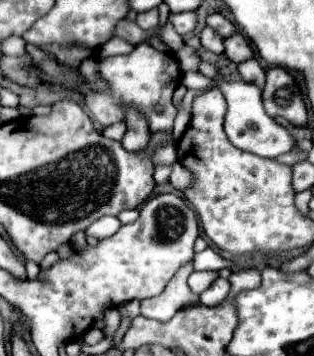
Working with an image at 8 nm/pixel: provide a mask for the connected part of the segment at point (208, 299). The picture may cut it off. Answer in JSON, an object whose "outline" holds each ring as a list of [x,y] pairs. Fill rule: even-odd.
{"outline":[[[218,278],[206,292],[200,294],[200,302],[206,306],[214,306],[214,304],[220,304],[222,300],[226,300],[228,294],[230,294],[230,282],[224,278]]]}

